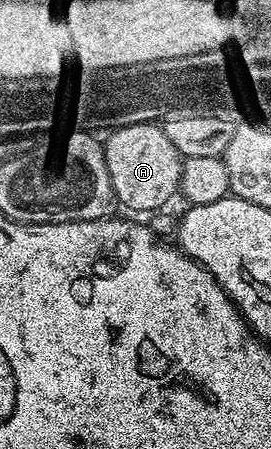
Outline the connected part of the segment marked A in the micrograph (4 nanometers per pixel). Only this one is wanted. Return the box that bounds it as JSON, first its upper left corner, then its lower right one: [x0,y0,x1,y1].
[103,122,180,211]

